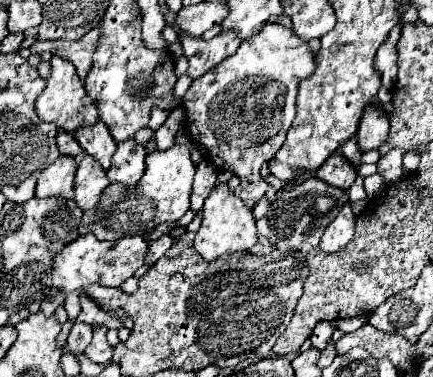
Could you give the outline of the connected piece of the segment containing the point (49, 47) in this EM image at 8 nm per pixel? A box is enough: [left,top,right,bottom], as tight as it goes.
[30,25,102,79]

